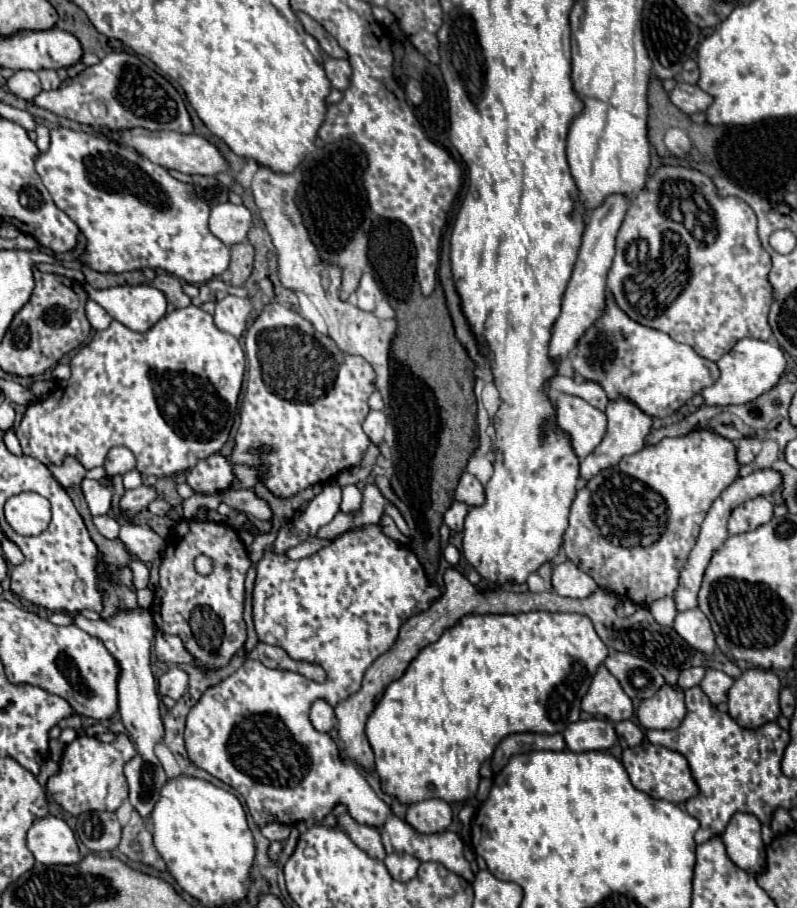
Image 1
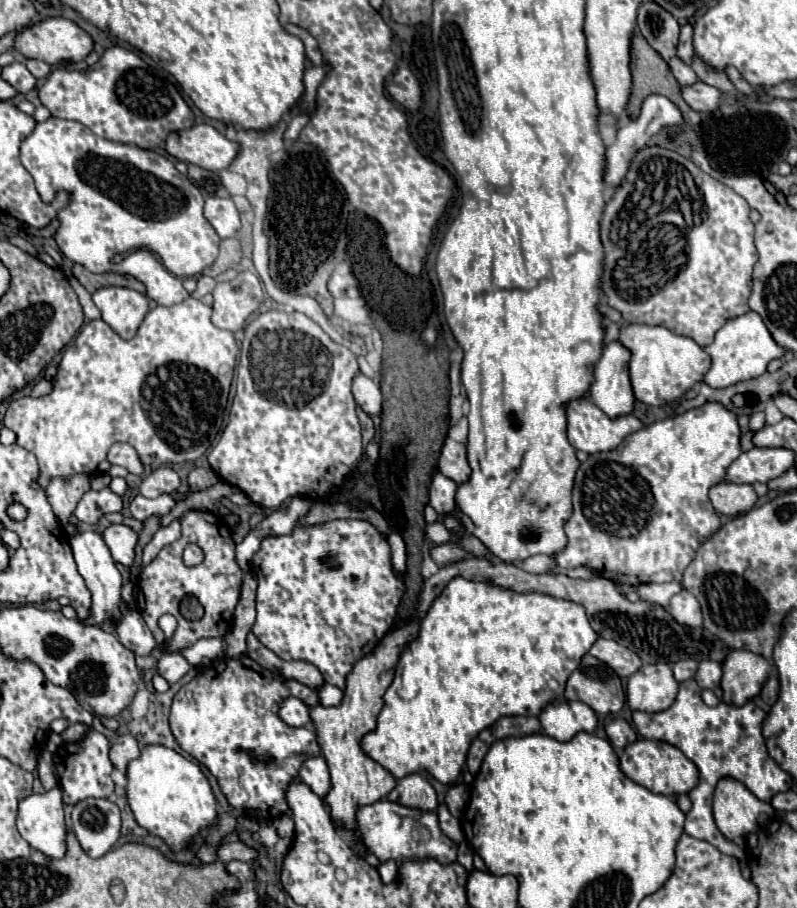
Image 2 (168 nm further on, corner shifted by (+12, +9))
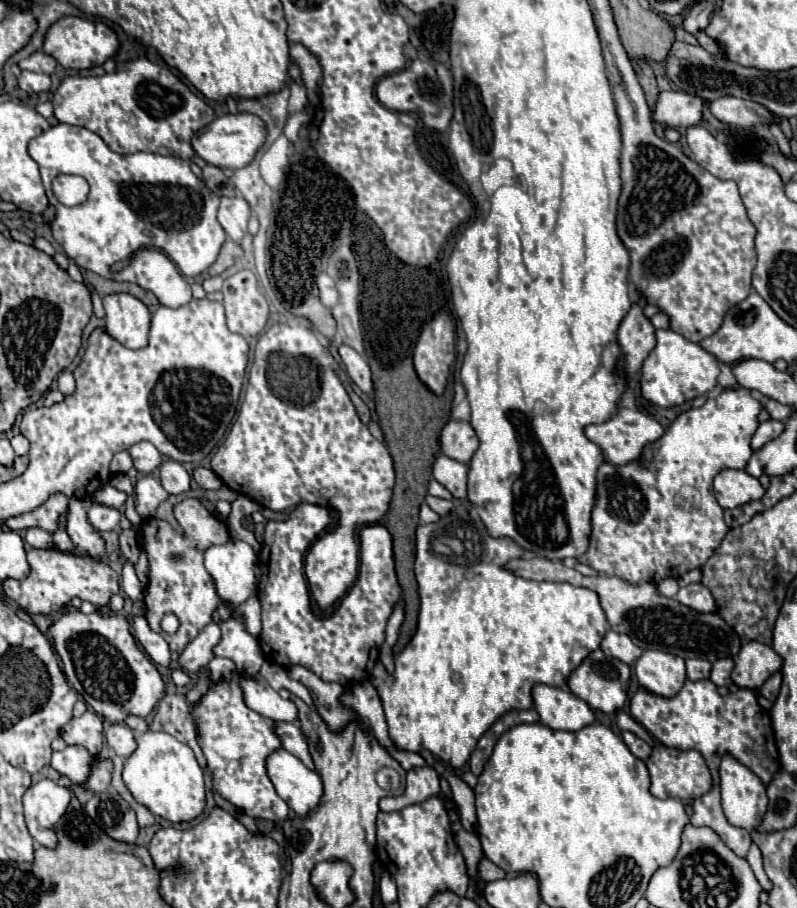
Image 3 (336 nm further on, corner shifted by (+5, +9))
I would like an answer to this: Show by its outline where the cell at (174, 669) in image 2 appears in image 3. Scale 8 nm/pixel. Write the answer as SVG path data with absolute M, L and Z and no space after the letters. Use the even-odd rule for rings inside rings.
M211 623L179 655L179 659L177 659L179 667L183 671L187 671L187 673L195 673L201 667L207 667L207 663L213 659L213 647L219 643L219 639L221 639L219 625L217 623Z

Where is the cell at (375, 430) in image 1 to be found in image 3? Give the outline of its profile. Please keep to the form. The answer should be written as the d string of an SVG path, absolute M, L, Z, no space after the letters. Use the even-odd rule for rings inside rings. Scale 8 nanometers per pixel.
M347 345L339 347L339 357L349 373L349 379L367 395L371 395L375 391L373 387L373 377L371 377L371 369L369 363L365 361L365 357L361 357L357 351L353 351Z

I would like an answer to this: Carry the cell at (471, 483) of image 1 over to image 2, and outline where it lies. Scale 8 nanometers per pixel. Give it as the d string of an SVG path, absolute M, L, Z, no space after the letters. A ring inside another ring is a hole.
M446 437L440 451L440 459L438 459L438 471L454 479L456 483L464 483L470 477L466 445L462 441L454 441Z

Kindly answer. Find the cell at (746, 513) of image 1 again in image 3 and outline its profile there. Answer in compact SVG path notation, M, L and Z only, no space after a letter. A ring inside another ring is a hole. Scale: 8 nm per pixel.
M725 469L713 481L715 499L723 509L735 509L749 501L757 501L763 497L763 487L757 479L747 475L745 471Z

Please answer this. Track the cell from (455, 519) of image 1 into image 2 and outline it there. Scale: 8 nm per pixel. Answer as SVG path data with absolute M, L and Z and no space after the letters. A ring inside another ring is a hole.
M440 471L434 473L430 483L430 503L438 511L438 515L450 515L456 511L454 495L456 495L456 483L448 477L444 477Z

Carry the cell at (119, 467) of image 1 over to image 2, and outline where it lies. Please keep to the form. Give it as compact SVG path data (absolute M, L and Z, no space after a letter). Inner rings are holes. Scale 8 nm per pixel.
M114 443L108 451L108 461L112 465L126 467L132 475L142 475L144 473L144 465L138 459L138 453L134 451L134 447L130 447L130 443Z

